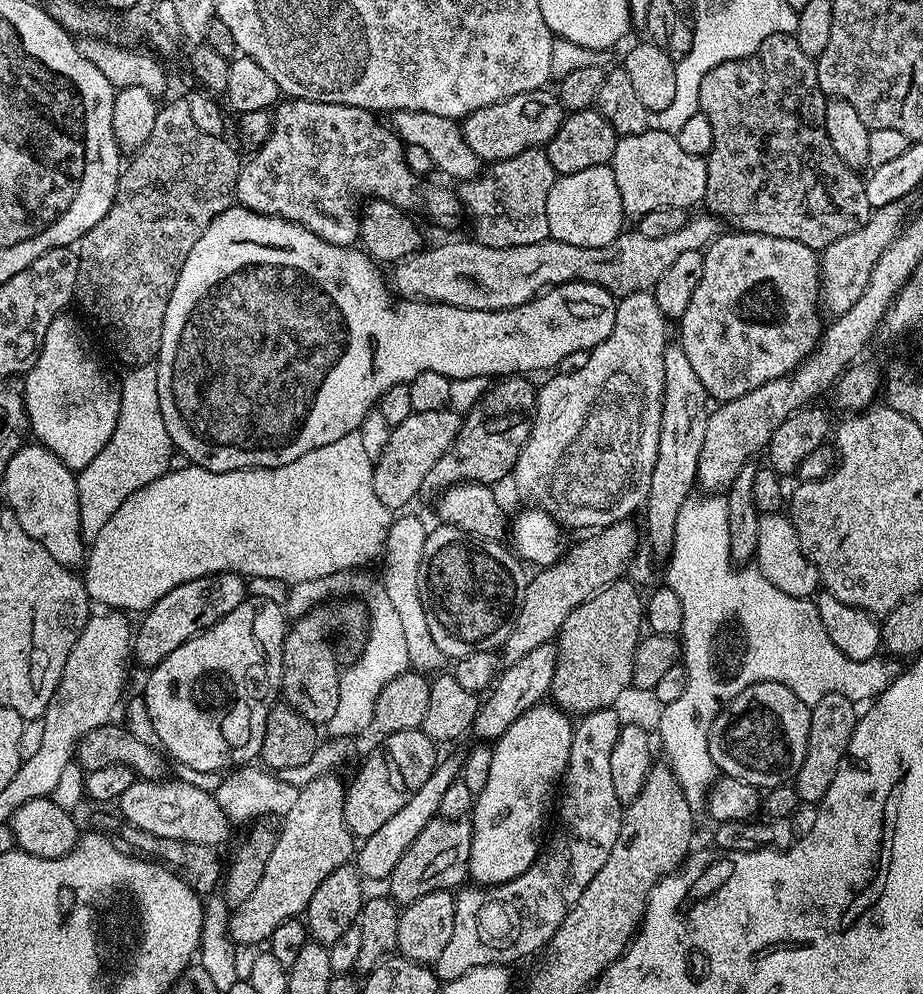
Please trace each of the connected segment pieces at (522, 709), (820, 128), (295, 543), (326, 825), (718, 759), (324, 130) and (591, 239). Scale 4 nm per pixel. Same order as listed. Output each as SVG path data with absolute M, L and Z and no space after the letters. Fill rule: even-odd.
M555 643L537 646L535 650L530 650L530 654L518 658L518 662L507 665L497 675L490 691L483 697L470 729L471 735L481 736L484 739L481 741L484 742L499 740L502 734L506 734L506 730L510 730L510 726L514 726L518 717L526 714L526 710L535 708L549 695L555 665Z
M783 32L774 34L754 50L754 54L743 56L740 60L722 62L722 66L714 66L702 78L700 83L700 111L706 114L710 127L714 130L714 146L709 150L706 163L708 173L706 174L706 194L702 204L711 215L717 216L725 225L741 232L757 232L763 236L774 238L786 238L794 242L802 242L802 246L810 246L813 250L823 250L830 246L830 242L838 242L838 238L846 238L846 234L854 234L866 226L866 222L872 213L870 198L866 198L864 180L859 176L857 169L846 166L838 154L834 154L834 146L830 146L830 138L826 134L826 106L828 100L824 91L818 86L818 74L816 73L816 62L813 57L807 56L798 46L795 35Z
M359 431L345 434L338 438L338 442L330 442L327 446L318 446L302 458L294 458L294 462L286 462L286 466L277 468L243 468L233 472L211 472L205 468L195 466L173 467L164 476L159 476L154 482L150 482L145 488L140 488L133 496L129 496L127 502L98 530L98 534L90 542L86 552L86 563L82 568L84 589L88 592L89 601L96 600L108 610L119 610L125 614L143 613L154 606L158 598L170 594L174 586L182 586L182 582L190 582L194 578L203 576L215 576L222 572L239 572L245 578L257 576L260 580L281 580L284 586L291 586L298 582L326 578L330 574L338 574L349 570L359 569L360 564L377 555L381 555L384 540L387 538L388 528L394 519L393 509L382 506L378 494L374 494L372 482L372 469L374 462L366 458L366 450L362 446L362 438Z
M325 774L314 778L308 784L299 789L296 797L291 797L287 805L287 812L282 817L280 830L274 842L274 851L266 861L266 870L262 870L262 878L258 881L258 886L254 889L254 894L242 902L242 906L235 909L229 918L228 935L237 945L246 944L263 945L282 926L282 922L299 917L308 909L310 898L314 898L314 890L322 886L322 882L338 866L349 863L354 856L354 837L348 831L346 818L344 817L344 794L346 791L345 781L340 781L336 774Z
M758 682L754 686L750 686L746 690L742 690L742 694L738 694L733 700L727 701L717 712L713 718L712 724L708 727L708 745L710 746L710 758L714 758L717 769L725 776L733 776L747 784L753 784L755 788L767 790L776 788L779 784L789 783L795 777L796 771L802 766L802 758L806 758L806 746L810 738L810 718L812 710L807 700L800 700L794 694L794 690L790 690L786 685L778 682Z
M284 98L275 105L272 112L272 128L268 131L268 136L259 145L260 148L256 152L256 157L252 161L245 163L240 170L240 177L236 183L235 199L239 201L243 207L248 208L251 212L262 212L265 216L281 216L283 220L289 220L295 224L301 224L306 230L310 230L314 234L318 234L318 238L322 238L326 242L334 246L342 246L343 248L355 245L360 238L360 212L362 202L371 199L381 200L393 204L395 208L403 208L411 210L411 208L421 208L434 223L440 228L456 228L462 224L462 205L460 197L455 191L452 192L448 188L427 188L427 183L422 182L421 177L414 174L414 170L410 170L410 166L406 166L404 161L404 149L406 147L403 140L392 131L387 123L384 124L379 115L374 112L367 112L365 108L355 108L354 106L346 106L345 104L319 104L313 100L298 100L295 98Z
M605 166L602 168L591 168L590 170L578 170L578 174L559 177L550 190L550 198L546 198L546 222L548 223L549 237L558 242L570 242L570 246L606 246L606 242L614 242L614 238L620 235L625 227L626 217L622 210L622 194L618 194L618 182L614 182L614 174L611 167Z

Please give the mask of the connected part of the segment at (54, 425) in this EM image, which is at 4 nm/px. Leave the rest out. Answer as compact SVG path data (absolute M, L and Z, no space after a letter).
M61 314L50 322L44 344L23 377L22 391L31 435L68 468L79 470L90 466L98 450L110 442L118 424L120 390L92 353L83 326L68 315Z

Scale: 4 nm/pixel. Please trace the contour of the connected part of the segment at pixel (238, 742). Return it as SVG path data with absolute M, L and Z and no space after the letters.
M245 598L230 610L230 614L226 614L226 618L214 622L214 626L205 632L178 646L170 658L158 662L158 666L147 673L144 708L157 738L164 743L163 751L169 757L172 755L178 763L196 772L220 773L237 766L251 765L259 757L266 718L281 695L286 612L281 605L280 608L272 600L255 604L252 598Z

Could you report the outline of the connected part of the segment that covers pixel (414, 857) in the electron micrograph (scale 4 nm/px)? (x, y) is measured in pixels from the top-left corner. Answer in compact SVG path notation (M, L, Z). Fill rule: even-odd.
M435 818L429 822L420 834L410 843L409 848L394 866L386 879L387 895L397 905L412 904L431 892L452 890L463 885L469 879L470 842L472 841L472 821L445 820ZM463 880L465 880L463 882ZM455 884L460 884L456 885Z

